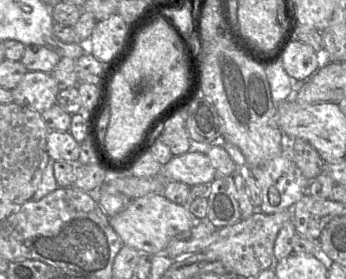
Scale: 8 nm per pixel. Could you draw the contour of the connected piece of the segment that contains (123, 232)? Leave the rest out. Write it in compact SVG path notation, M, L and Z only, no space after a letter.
M162 193L131 199L125 210L109 218L110 226L119 235L124 245L150 255L164 253L173 237L188 231L197 221L201 220L196 219L189 212L188 205L175 204Z

